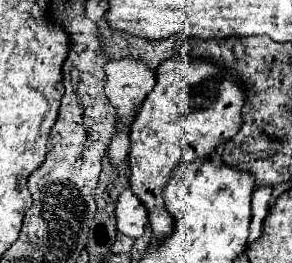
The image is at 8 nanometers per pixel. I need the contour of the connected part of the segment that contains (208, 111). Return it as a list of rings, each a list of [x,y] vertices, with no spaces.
[[[176,56],[164,60],[158,70],[156,70],[156,86],[154,90],[146,96],[142,102],[142,108],[138,110],[132,126],[130,126],[130,154],[128,154],[128,164],[130,164],[130,188],[138,196],[138,200],[148,208],[148,218],[150,226],[154,232],[154,240],[160,242],[172,232],[174,220],[164,208],[164,198],[162,190],[170,180],[172,170],[182,162],[182,160],[194,160],[190,156],[200,156],[202,160],[210,158],[210,154],[224,142],[232,140],[232,136],[238,134],[242,126],[242,118],[248,106],[248,90],[244,82],[232,70],[210,64],[208,60],[194,60],[188,56]]]

